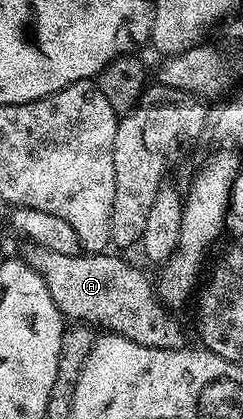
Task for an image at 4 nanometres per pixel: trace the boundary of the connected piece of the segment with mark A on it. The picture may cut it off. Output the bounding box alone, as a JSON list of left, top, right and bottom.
[24,244,182,349]

